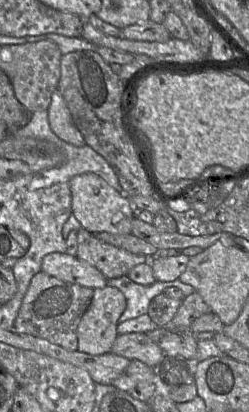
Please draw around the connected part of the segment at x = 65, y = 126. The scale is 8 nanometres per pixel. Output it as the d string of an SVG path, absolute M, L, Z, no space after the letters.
M58 88L52 94L47 111L49 126L61 140L77 147L86 145L84 137L74 124L71 113Z

